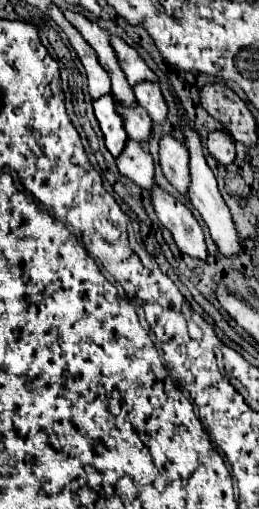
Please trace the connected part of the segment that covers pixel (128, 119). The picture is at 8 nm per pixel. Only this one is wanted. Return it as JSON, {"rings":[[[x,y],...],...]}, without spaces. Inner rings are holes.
{"rings":[[[114,98],[116,106],[118,106],[118,114],[122,116],[124,120],[124,128],[126,128],[126,134],[142,144],[148,142],[150,138],[150,130],[152,130],[152,120],[148,116],[148,112],[142,108],[142,106],[134,106],[134,108],[126,108],[122,106],[122,102],[118,98]]]}

